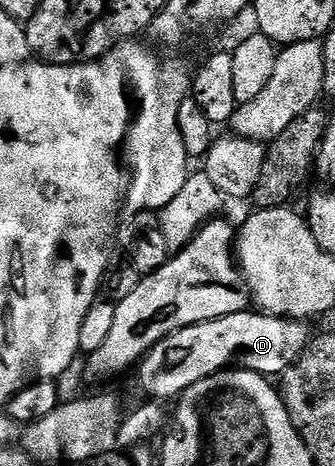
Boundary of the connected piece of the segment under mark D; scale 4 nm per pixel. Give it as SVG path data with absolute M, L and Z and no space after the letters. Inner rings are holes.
M249 309L242 313L227 315L214 321L206 321L198 325L190 325L186 329L176 331L167 335L162 341L154 344L147 355L140 360L138 372L140 371L140 383L144 386L145 396L156 401L164 399L175 400L184 394L184 390L206 377L216 374L217 371L229 369L243 369L246 371L257 371L265 377L279 377L283 375L287 367L292 366L304 348L310 342L308 335L309 324L299 319L286 319L279 315L266 315L256 309Z

